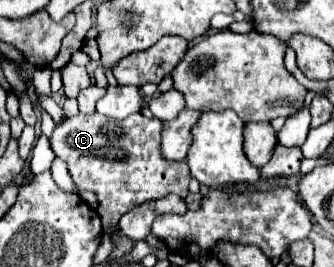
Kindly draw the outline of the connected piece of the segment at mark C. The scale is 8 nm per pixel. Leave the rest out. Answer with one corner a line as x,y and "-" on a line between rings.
79,113
77,117
63,119
55,127
51,147
55,155
67,163
77,187
97,195
97,213
101,217
103,231
113,229
123,213
149,199
163,197
167,193
177,193
179,197
187,195
187,185
191,180
189,167
185,161
163,161
163,157
159,157
159,137
161,121
147,119
141,113
123,121
99,113

